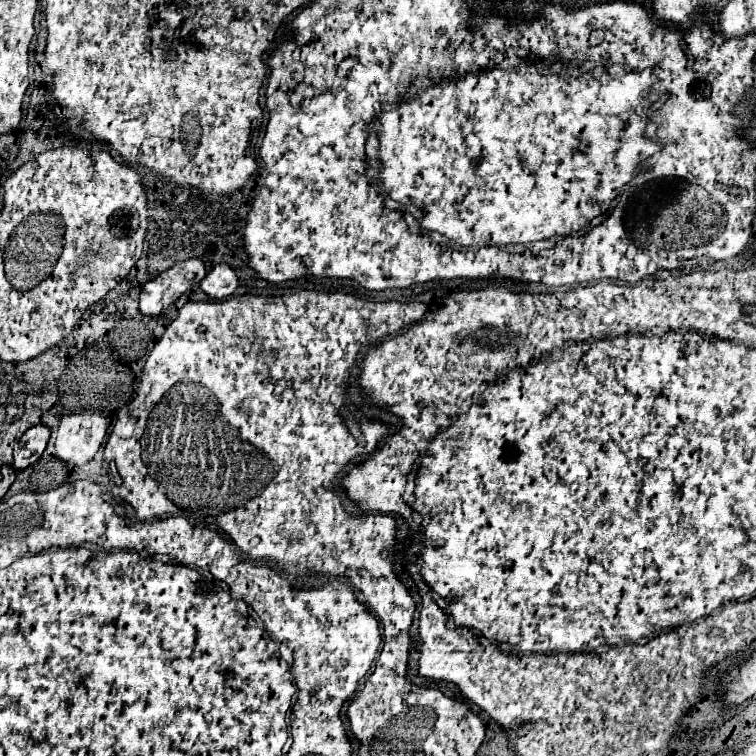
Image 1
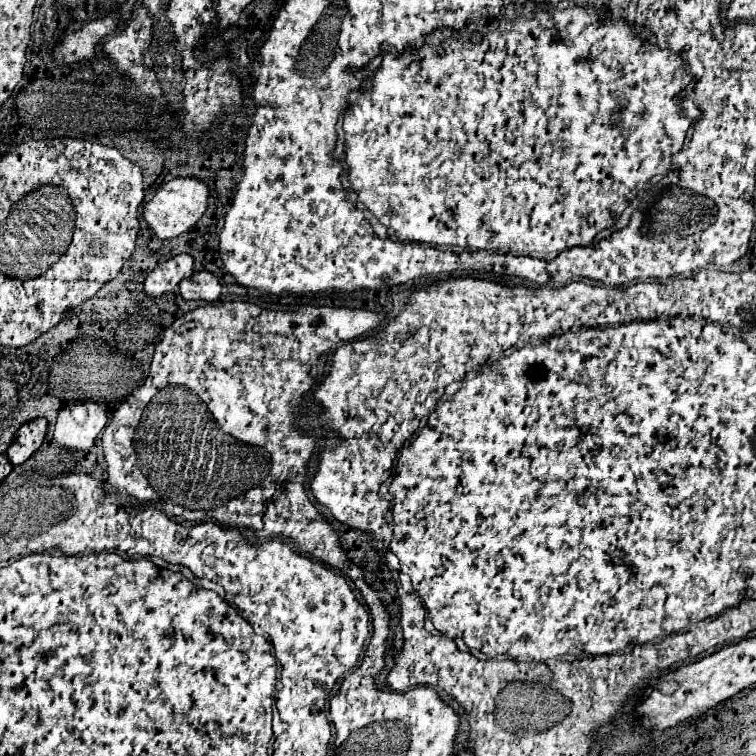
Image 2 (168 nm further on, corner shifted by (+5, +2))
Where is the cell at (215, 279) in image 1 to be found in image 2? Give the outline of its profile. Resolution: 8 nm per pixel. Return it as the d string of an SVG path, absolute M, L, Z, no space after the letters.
M203 270L195 272L191 278L181 280L179 292L185 300L205 300L205 302L215 302L221 296L221 282L215 274Z

